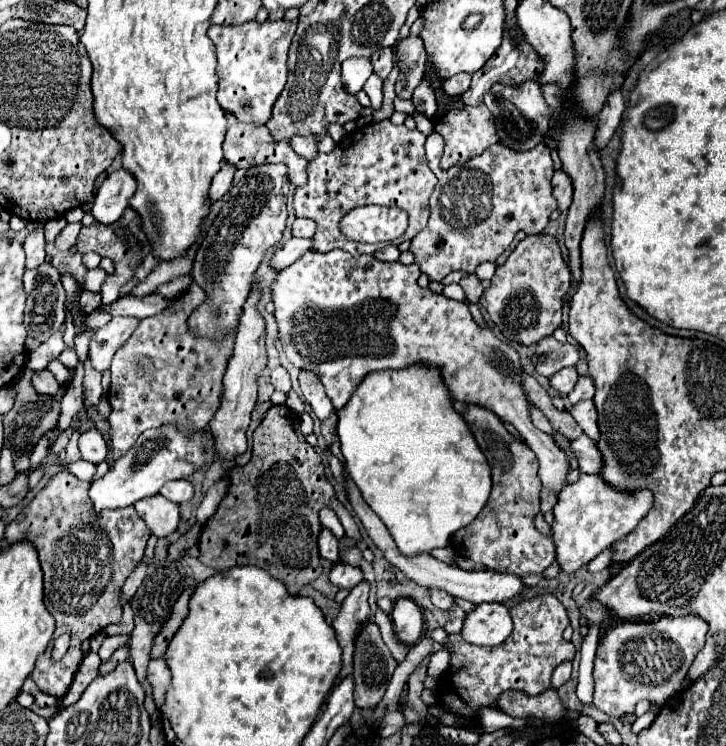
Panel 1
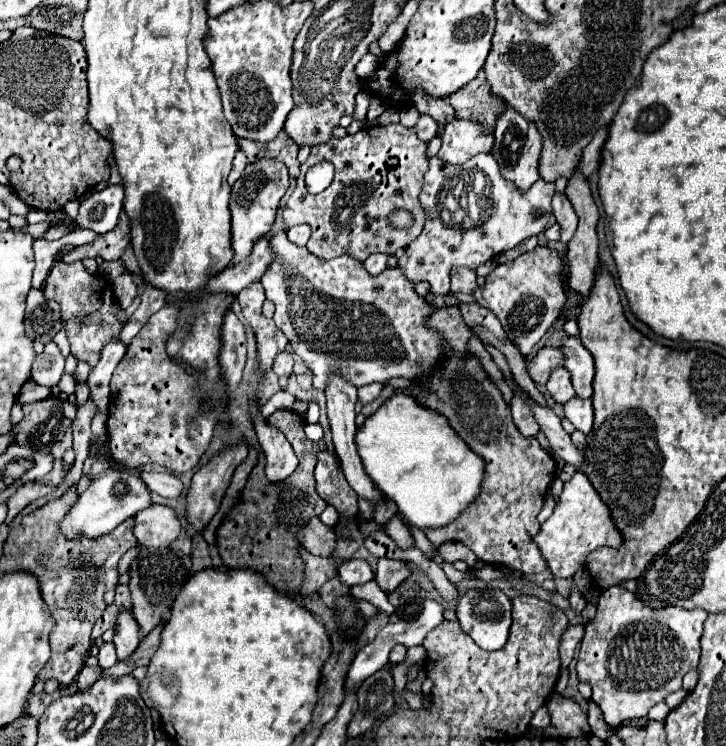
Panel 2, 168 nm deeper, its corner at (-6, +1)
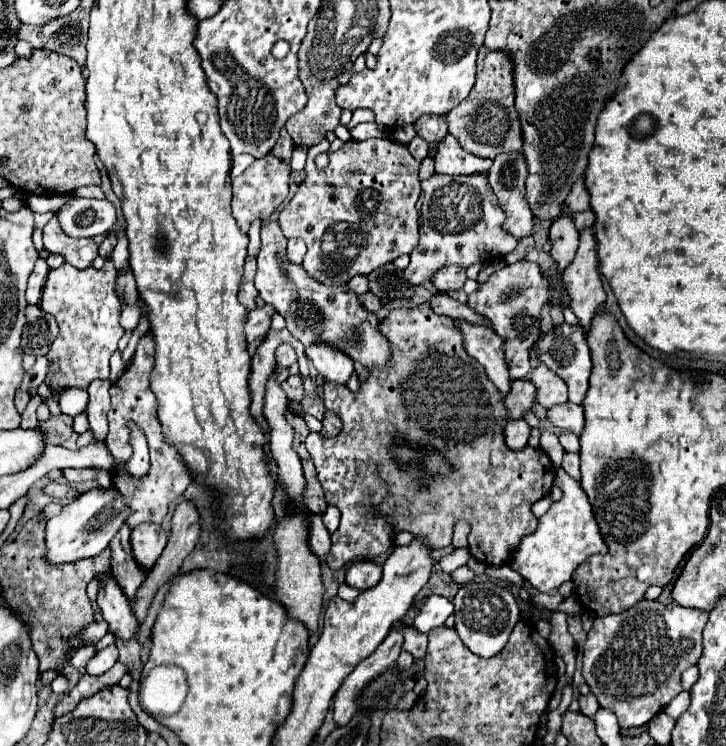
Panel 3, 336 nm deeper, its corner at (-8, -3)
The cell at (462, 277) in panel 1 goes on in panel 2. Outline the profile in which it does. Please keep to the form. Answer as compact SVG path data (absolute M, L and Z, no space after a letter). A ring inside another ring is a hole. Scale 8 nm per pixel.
M458 268L458 272L454 272L452 276L452 292L464 292L464 294L472 294L478 288L476 282L476 272L468 270L468 268Z

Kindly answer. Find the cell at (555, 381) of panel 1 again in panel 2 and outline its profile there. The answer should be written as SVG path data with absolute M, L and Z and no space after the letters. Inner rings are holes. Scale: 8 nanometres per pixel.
M556 368L550 374L550 380L546 386L548 386L550 394L554 396L554 400L560 404L566 404L568 400L572 400L576 396L572 380L570 380L570 372L566 368Z

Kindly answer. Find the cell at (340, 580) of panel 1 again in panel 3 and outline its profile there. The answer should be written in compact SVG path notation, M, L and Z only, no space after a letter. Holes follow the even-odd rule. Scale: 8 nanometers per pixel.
M358 560L346 570L346 582L358 590L368 590L376 586L380 578L382 578L382 566L370 560Z

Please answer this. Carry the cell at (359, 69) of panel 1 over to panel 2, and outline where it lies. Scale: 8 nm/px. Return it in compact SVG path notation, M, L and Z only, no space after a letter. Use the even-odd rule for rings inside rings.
M368 52L368 54L358 62L358 66L356 66L356 74L358 74L360 80L368 80L368 78L378 70L378 66L380 66L380 58Z

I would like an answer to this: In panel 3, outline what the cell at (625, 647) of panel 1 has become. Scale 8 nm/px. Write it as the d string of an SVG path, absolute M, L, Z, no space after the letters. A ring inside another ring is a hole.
M642 600L620 614L594 620L584 644L582 676L598 704L602 700L616 700L610 708L620 728L636 728L650 722L682 692L680 674L700 658L704 624L704 610L684 608L676 602L660 604L658 600Z

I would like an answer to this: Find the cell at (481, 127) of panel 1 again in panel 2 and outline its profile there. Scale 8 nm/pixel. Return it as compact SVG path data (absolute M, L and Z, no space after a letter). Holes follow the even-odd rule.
M454 118L442 132L442 148L438 156L448 164L464 164L480 152L490 152L494 146L494 130L464 118Z

